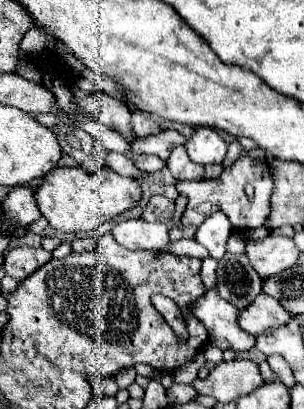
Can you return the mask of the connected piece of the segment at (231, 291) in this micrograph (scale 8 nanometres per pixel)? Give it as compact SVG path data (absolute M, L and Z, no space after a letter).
M225 254L217 266L215 290L223 300L243 310L261 292L261 278L255 274L251 264L247 264L247 256Z

